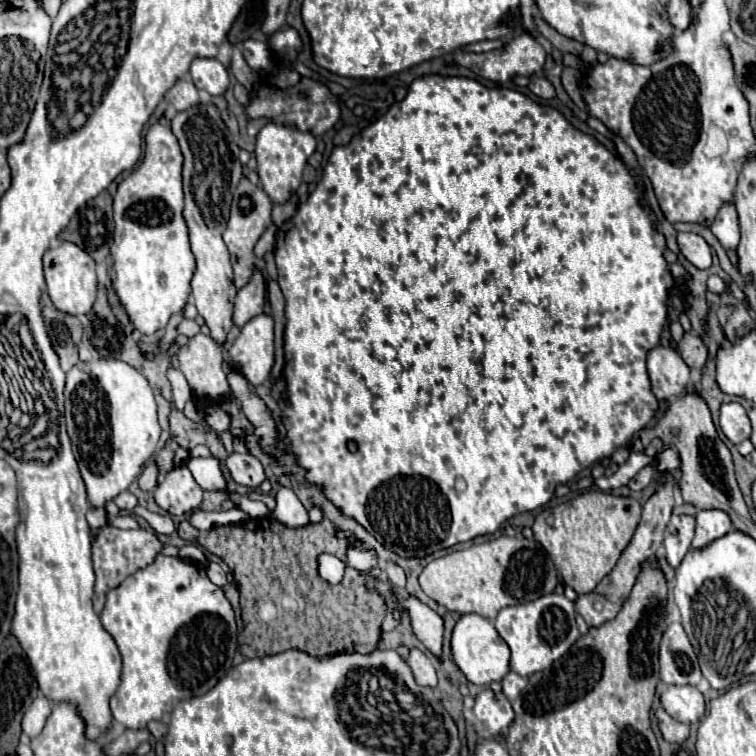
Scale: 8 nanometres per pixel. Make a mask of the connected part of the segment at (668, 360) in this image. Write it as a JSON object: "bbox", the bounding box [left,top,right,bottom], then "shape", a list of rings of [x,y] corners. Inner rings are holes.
{"bbox":[648,346,690,400],"shape":[[[656,346],[648,352],[648,376],[658,400],[680,396],[690,384],[690,368],[670,346]]]}

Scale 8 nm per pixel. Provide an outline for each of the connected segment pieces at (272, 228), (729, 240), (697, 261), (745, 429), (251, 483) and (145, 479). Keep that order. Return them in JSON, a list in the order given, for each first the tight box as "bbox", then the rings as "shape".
[{"bbox":[254,224,277,258],"shape":[[[271,224],[266,229],[254,248],[256,257],[263,258],[267,252],[273,251],[275,249],[276,232],[277,228],[274,224]]]},{"bbox":[710,202,740,250],"shape":[[[726,202],[716,220],[712,222],[710,226],[712,234],[720,240],[720,244],[730,250],[730,248],[736,248],[738,242],[740,242],[740,228],[738,228],[738,214],[736,214],[736,208],[732,202]]]},{"bbox":[678,232,712,270],"shape":[[[680,232],[678,234],[678,246],[680,246],[680,252],[684,254],[684,258],[694,264],[696,268],[704,270],[704,268],[710,268],[712,260],[710,260],[710,246],[706,244],[706,240],[698,234],[686,234],[686,232]]]},{"bbox":[720,402,750,446],"shape":[[[738,402],[722,404],[722,410],[720,410],[720,428],[722,428],[724,436],[732,444],[736,444],[736,446],[742,440],[750,438],[750,420],[746,416],[744,406],[738,404]]]},{"bbox":[226,452,264,488],"shape":[[[232,452],[226,458],[226,468],[234,482],[248,486],[248,488],[258,488],[264,482],[264,468],[262,464],[252,456],[252,454],[236,454]]]},{"bbox":[138,460,160,490],"shape":[[[150,460],[150,462],[146,464],[146,468],[144,468],[144,472],[140,474],[140,480],[138,480],[140,488],[142,488],[142,490],[154,490],[154,488],[156,488],[158,474],[160,474],[160,468],[158,468],[156,460]]]}]

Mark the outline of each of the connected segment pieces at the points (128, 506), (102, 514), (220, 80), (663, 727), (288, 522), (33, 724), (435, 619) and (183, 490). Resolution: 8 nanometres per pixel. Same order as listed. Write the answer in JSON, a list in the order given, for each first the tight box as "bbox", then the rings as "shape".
[{"bbox":[114,492,138,510],"shape":[[[124,492],[124,494],[116,496],[116,498],[114,498],[114,502],[116,502],[116,506],[118,506],[118,508],[122,508],[122,510],[134,510],[134,508],[138,506],[136,496],[134,496],[134,494],[130,494],[130,492]]]},{"bbox":[86,508,106,536],"shape":[[[100,508],[100,510],[88,510],[86,520],[88,520],[88,524],[90,524],[92,536],[96,536],[98,530],[106,526],[106,510],[104,510],[104,508]]]},{"bbox":[190,58,230,96],"shape":[[[196,58],[190,66],[190,76],[198,90],[206,90],[212,96],[224,94],[230,86],[228,68],[216,58]]]},{"bbox":[656,710,688,742],"shape":[[[656,710],[656,720],[658,720],[658,728],[664,736],[666,742],[684,742],[688,738],[688,726],[682,722],[676,722],[672,716],[668,716],[664,710]]]},{"bbox":[272,488,308,526],"shape":[[[280,488],[276,494],[276,508],[272,516],[282,522],[284,526],[306,526],[308,524],[308,512],[298,500],[298,496],[290,488]]]},{"bbox":[22,696,50,738],"shape":[[[38,696],[34,702],[32,702],[32,708],[24,714],[24,720],[22,720],[22,732],[28,736],[28,738],[36,738],[40,734],[40,730],[44,728],[44,722],[50,714],[50,702],[44,698],[44,696]]]},{"bbox":[394,592,444,654],"shape":[[[394,592],[396,602],[400,608],[408,610],[410,620],[412,620],[412,630],[416,634],[416,638],[432,652],[432,654],[440,654],[442,650],[442,632],[444,632],[444,624],[442,618],[430,610],[428,606],[424,606],[422,602],[418,602],[416,598],[402,598],[400,592]]]},{"bbox":[154,466,202,516],"shape":[[[178,466],[166,474],[164,482],[158,484],[154,500],[162,510],[182,516],[198,508],[202,502],[202,488],[196,484],[186,466]]]}]

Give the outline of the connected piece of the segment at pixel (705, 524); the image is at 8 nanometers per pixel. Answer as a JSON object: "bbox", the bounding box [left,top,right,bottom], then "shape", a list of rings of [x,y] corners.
{"bbox":[692,510,734,550],"shape":[[[700,510],[694,518],[696,518],[696,536],[692,540],[692,550],[702,550],[710,542],[734,530],[728,514],[722,510]]]}

